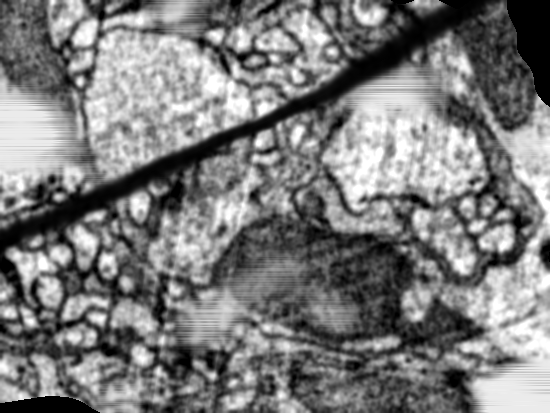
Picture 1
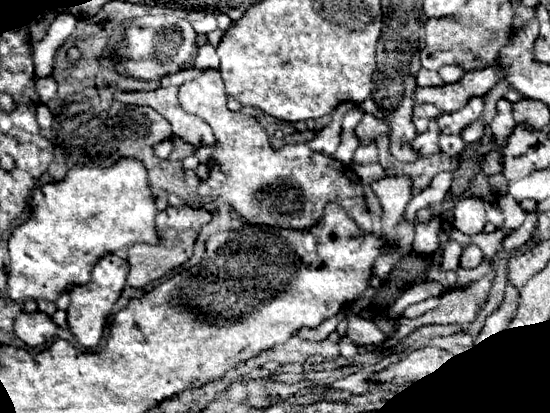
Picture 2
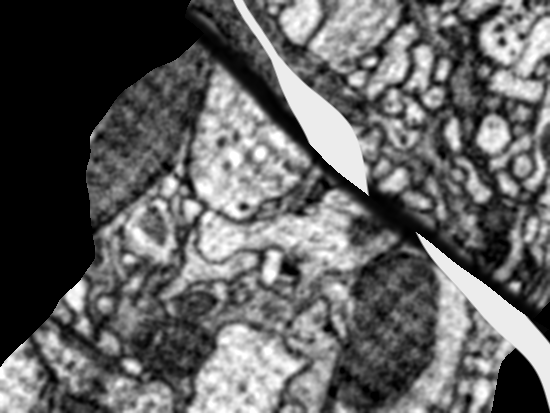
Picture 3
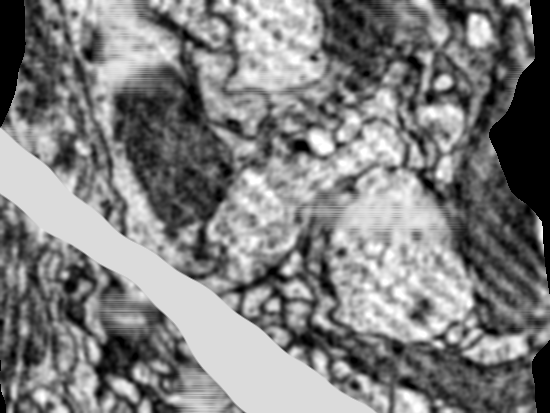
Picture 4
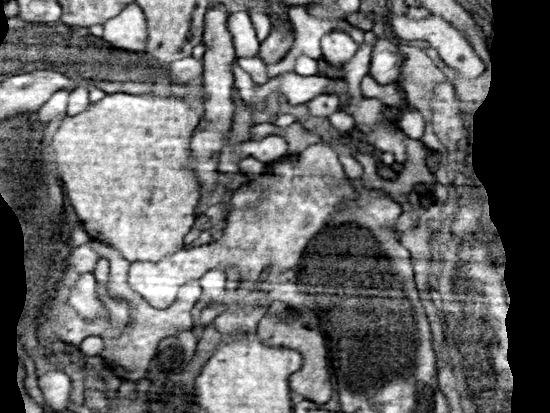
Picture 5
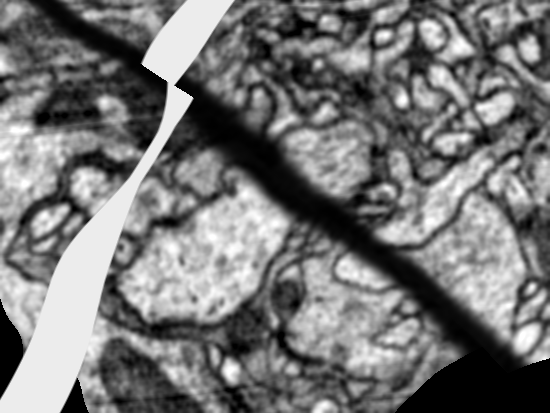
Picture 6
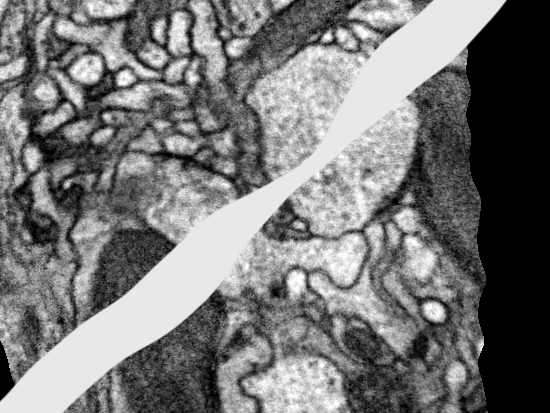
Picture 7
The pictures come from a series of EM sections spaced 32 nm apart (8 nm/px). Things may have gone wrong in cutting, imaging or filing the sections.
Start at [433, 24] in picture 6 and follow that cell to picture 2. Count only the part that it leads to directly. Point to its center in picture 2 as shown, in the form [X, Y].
[469, 218]

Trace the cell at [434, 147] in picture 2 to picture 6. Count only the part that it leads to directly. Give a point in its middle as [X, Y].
[468, 120]

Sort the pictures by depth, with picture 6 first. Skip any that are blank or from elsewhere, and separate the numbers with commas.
6, 1, 5, 7, 4, 3, 2

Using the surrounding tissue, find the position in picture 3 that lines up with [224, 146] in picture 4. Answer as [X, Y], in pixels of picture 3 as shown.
[349, 304]

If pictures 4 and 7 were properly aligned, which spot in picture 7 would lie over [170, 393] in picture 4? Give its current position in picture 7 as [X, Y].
[108, 107]

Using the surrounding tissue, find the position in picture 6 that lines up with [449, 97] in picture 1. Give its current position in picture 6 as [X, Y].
[178, 338]

